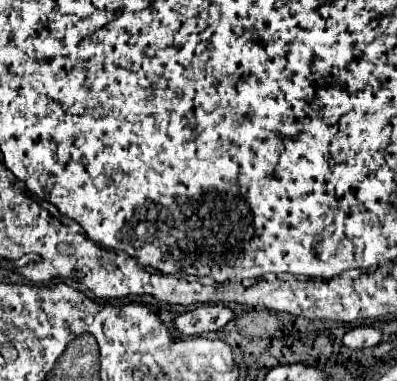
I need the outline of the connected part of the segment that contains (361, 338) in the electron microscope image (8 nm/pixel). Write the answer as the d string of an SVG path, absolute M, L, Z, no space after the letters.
M355 327L345 333L343 343L349 349L365 349L375 347L381 341L381 331L375 327Z

